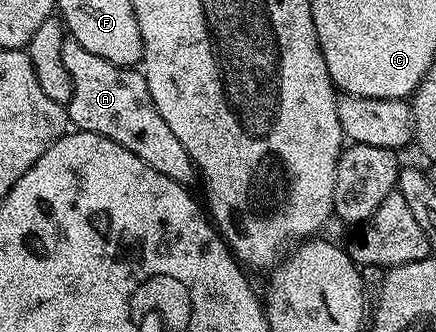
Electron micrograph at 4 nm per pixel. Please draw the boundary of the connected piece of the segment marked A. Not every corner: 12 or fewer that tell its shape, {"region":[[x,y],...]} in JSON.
{"region":[[61,46],[78,131],[96,132],[184,186],[193,158],[138,67]]}

